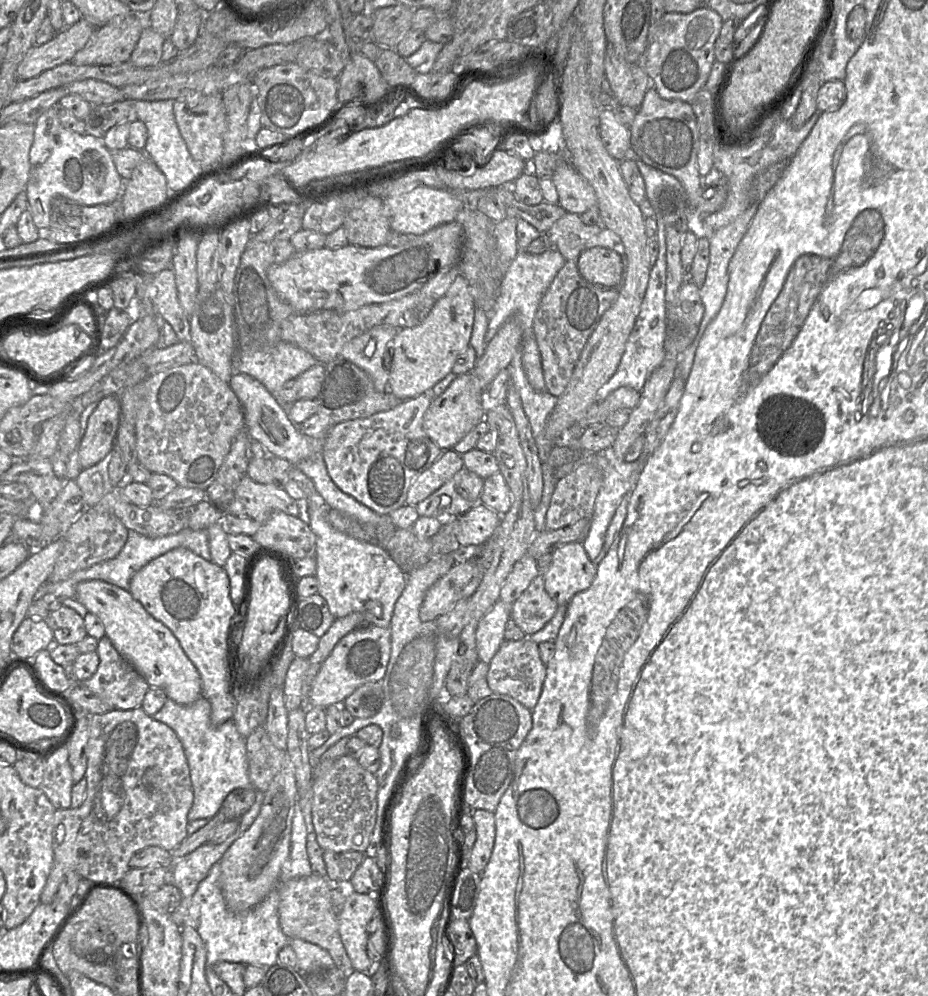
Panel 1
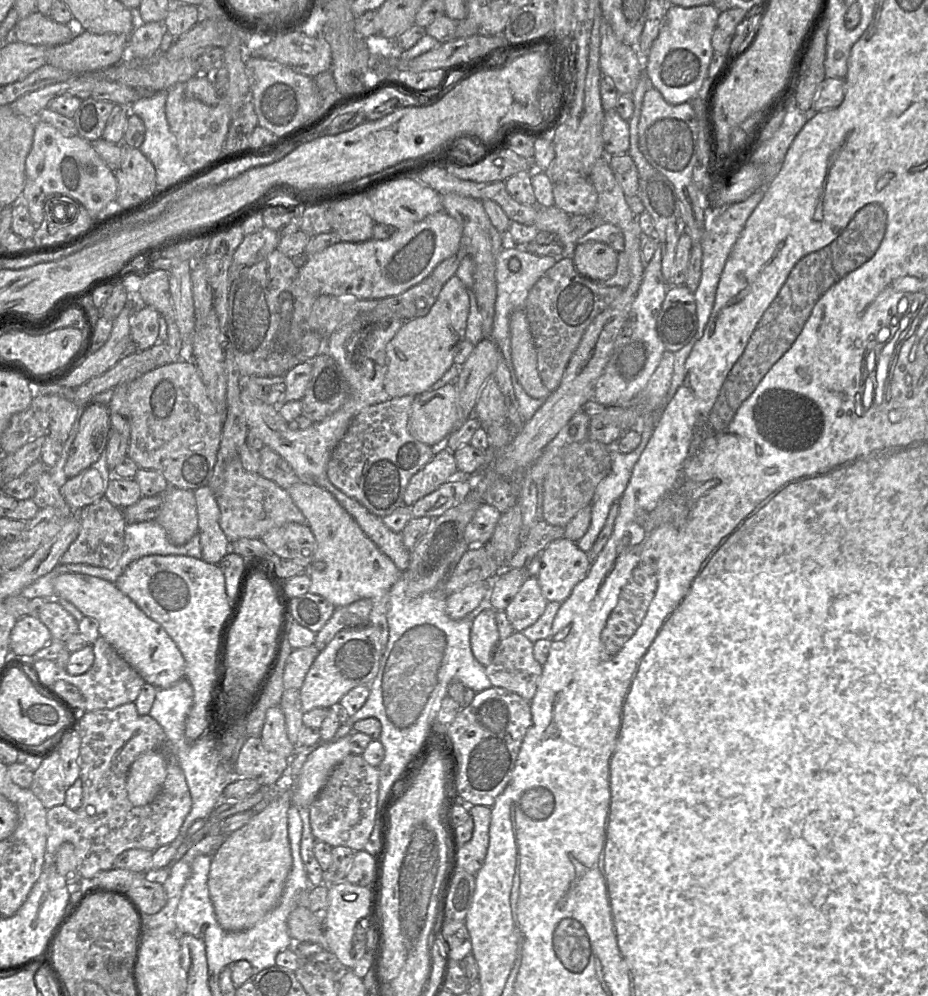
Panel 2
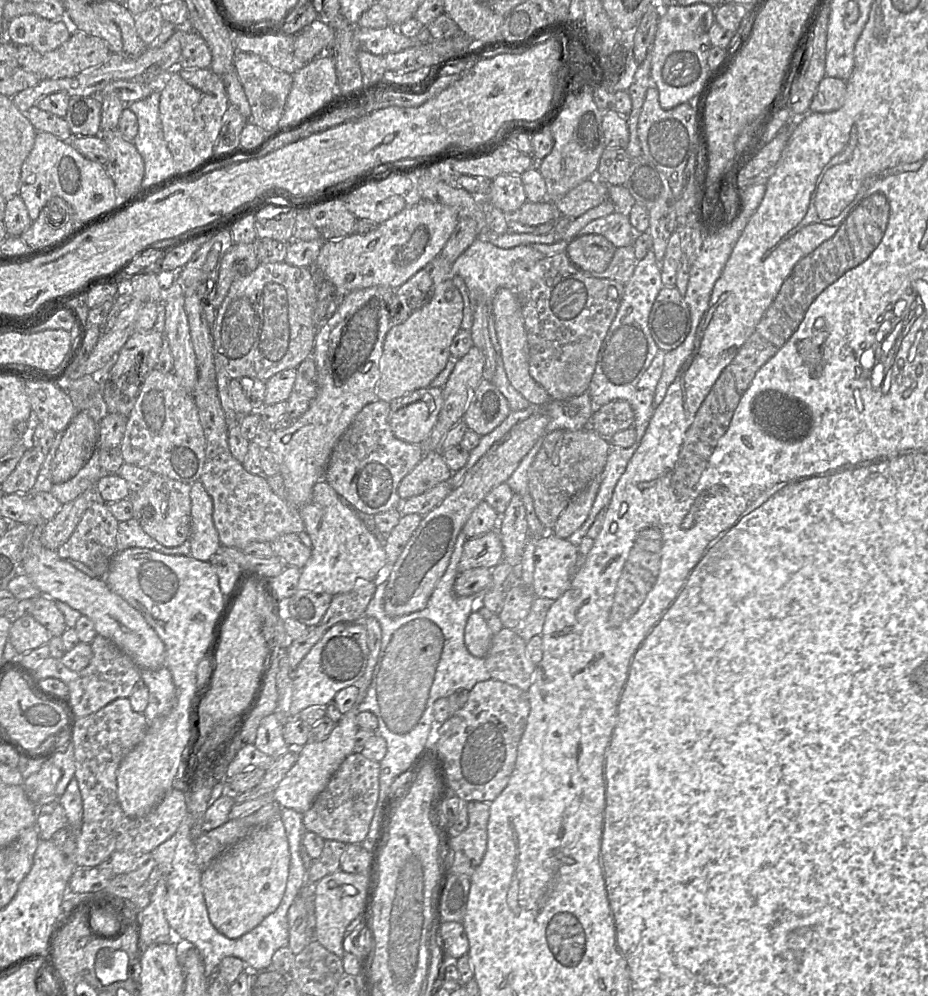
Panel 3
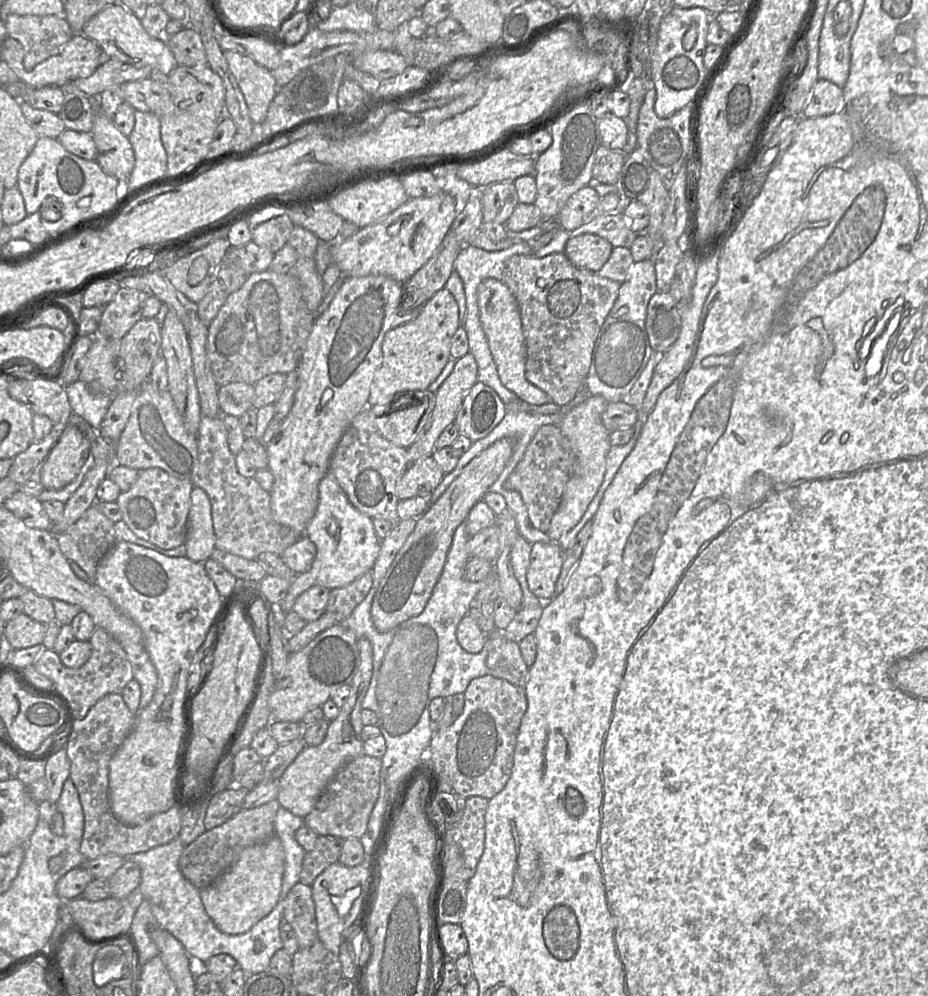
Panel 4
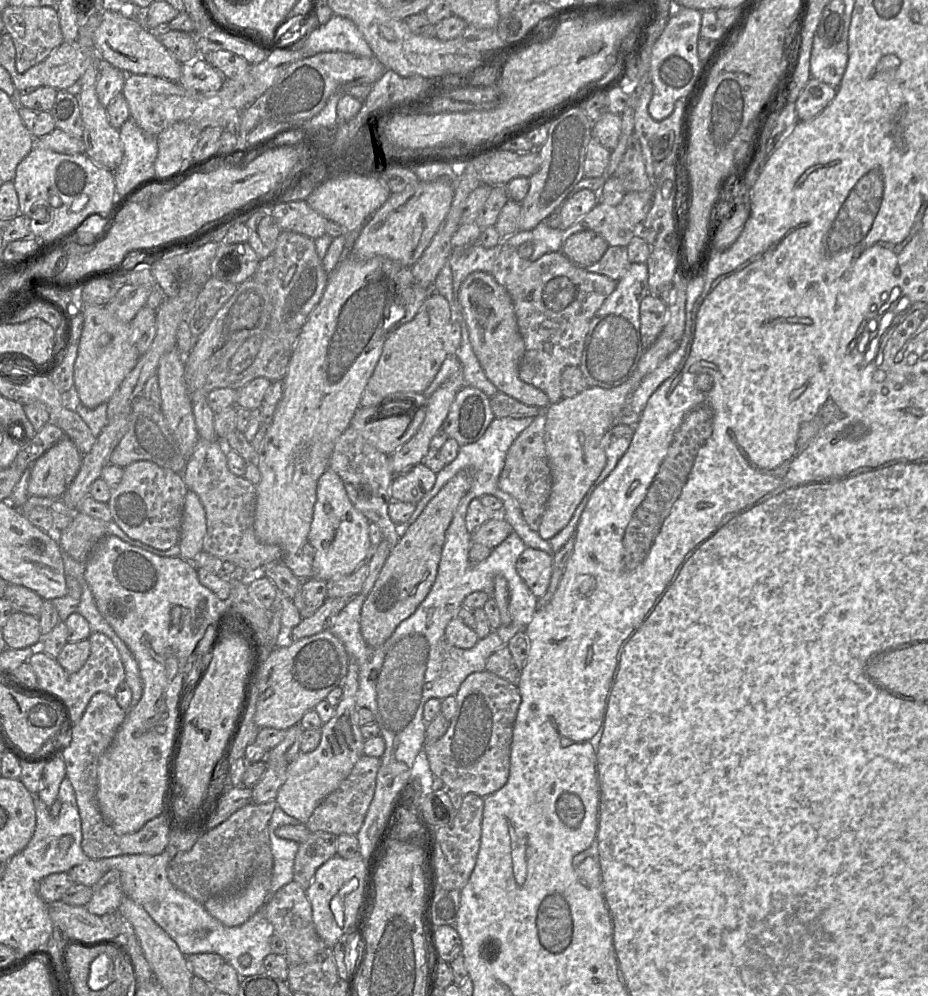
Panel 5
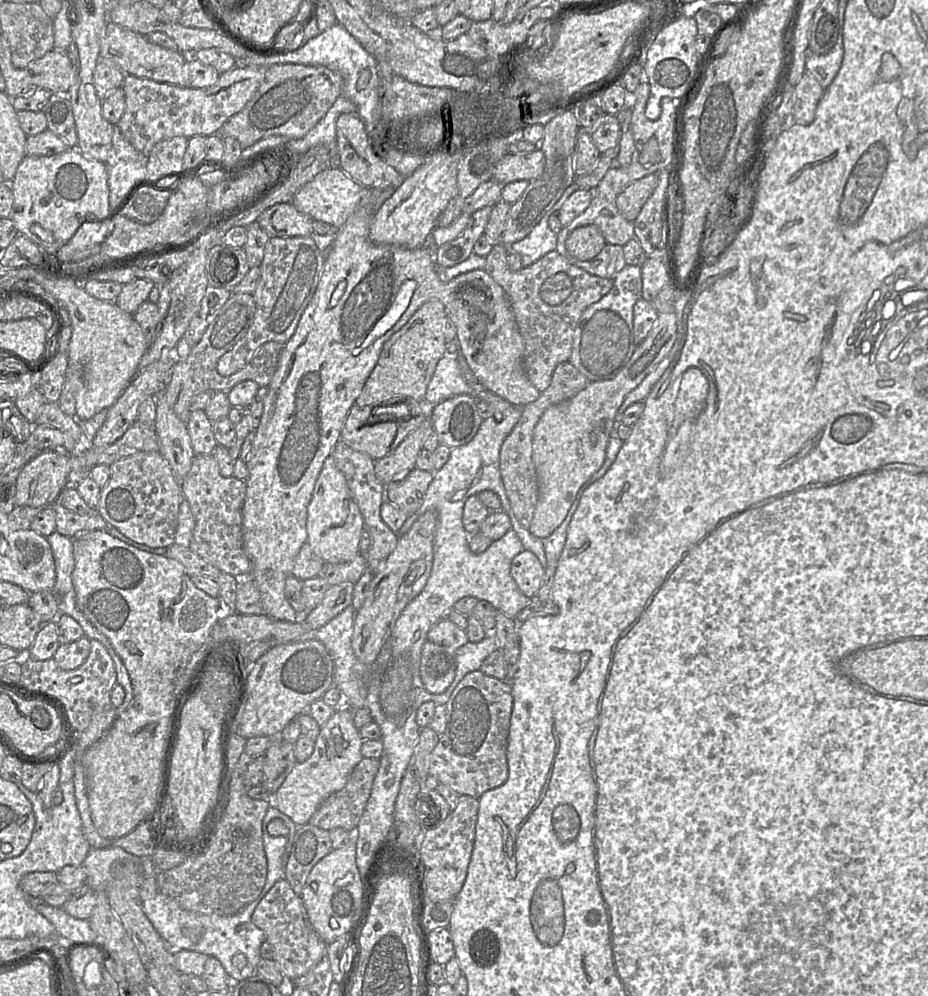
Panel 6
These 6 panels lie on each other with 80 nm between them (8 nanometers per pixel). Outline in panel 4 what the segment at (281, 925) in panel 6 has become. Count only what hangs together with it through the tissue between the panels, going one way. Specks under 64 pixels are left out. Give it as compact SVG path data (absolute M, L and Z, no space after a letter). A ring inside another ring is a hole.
M298 882L291 888L284 900L283 918L294 930L300 949L320 941L311 886Z

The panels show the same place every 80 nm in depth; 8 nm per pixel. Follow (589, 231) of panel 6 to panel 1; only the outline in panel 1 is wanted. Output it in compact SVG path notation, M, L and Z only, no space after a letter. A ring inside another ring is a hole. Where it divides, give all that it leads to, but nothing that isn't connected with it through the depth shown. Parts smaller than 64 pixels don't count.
M596 246L584 249L577 268L587 282L600 287L616 287L623 282L621 256L608 248Z

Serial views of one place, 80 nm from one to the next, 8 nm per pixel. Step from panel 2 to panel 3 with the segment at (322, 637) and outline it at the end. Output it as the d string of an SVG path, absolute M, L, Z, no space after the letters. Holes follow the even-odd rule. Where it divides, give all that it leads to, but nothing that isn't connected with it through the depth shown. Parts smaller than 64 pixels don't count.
M361 581L350 592L333 596L320 626L327 631L338 623L361 621L375 590L374 581Z

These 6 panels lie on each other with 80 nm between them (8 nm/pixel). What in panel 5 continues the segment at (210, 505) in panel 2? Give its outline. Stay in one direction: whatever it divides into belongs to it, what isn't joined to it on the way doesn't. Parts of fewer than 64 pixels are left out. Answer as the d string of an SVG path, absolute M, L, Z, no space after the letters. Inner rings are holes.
M188 491L184 501L184 511L178 546L180 556L187 561L194 559L203 550L203 540L207 531L205 509L193 491Z

